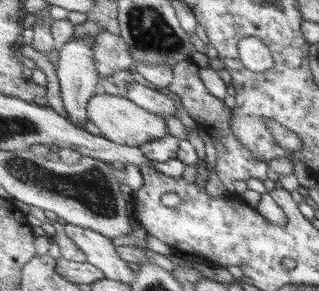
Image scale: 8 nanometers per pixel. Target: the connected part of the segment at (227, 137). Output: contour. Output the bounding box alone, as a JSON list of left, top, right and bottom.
[166,60,268,194]

